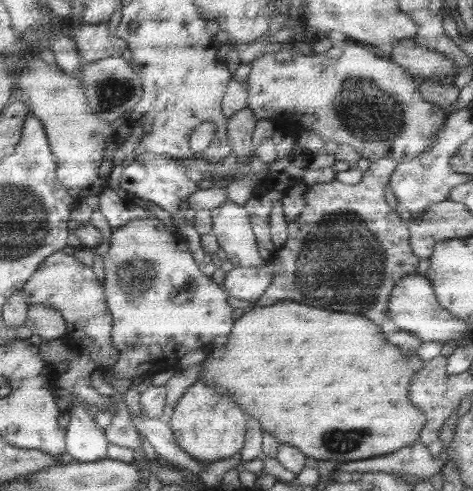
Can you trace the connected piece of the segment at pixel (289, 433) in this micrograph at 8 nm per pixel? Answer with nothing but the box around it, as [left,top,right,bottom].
[199,300,425,464]

